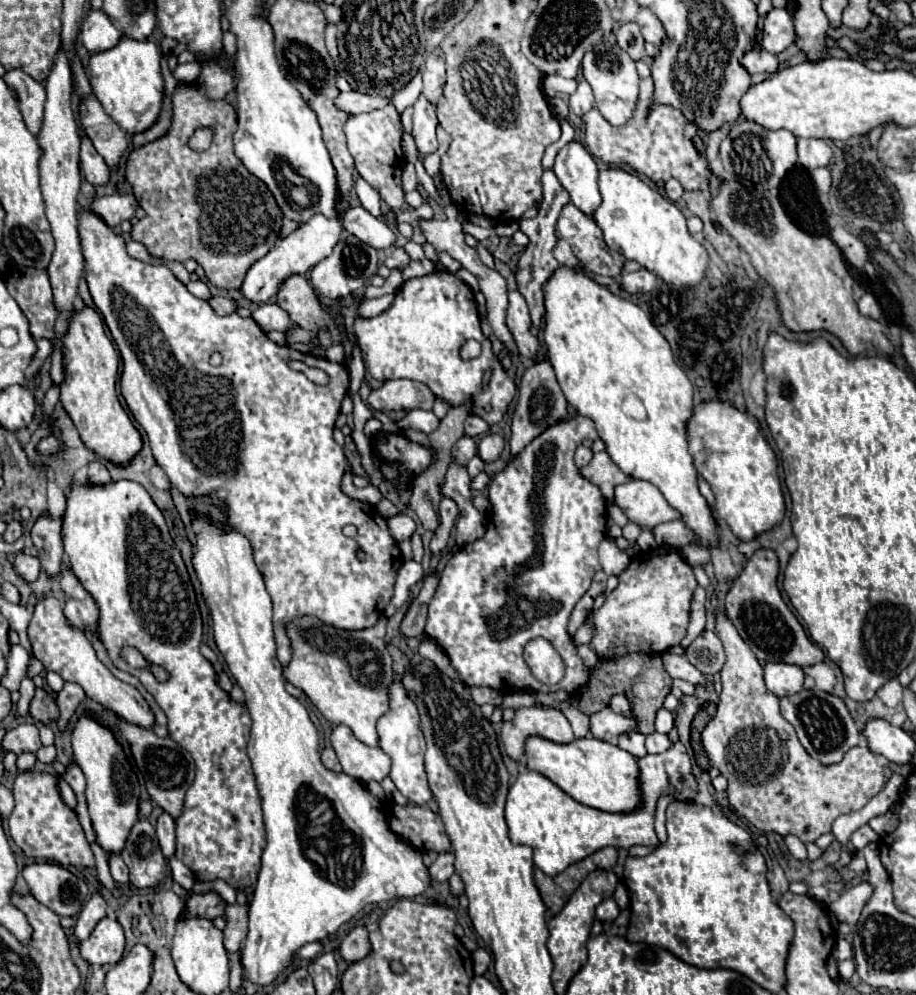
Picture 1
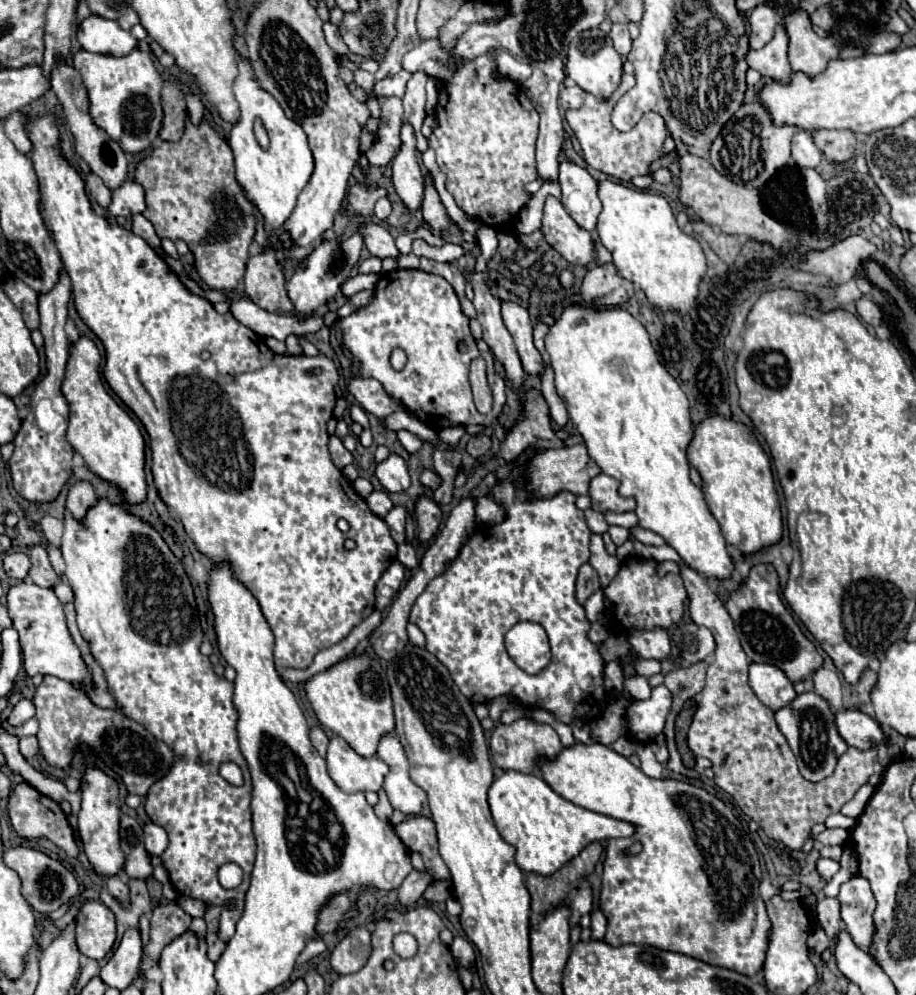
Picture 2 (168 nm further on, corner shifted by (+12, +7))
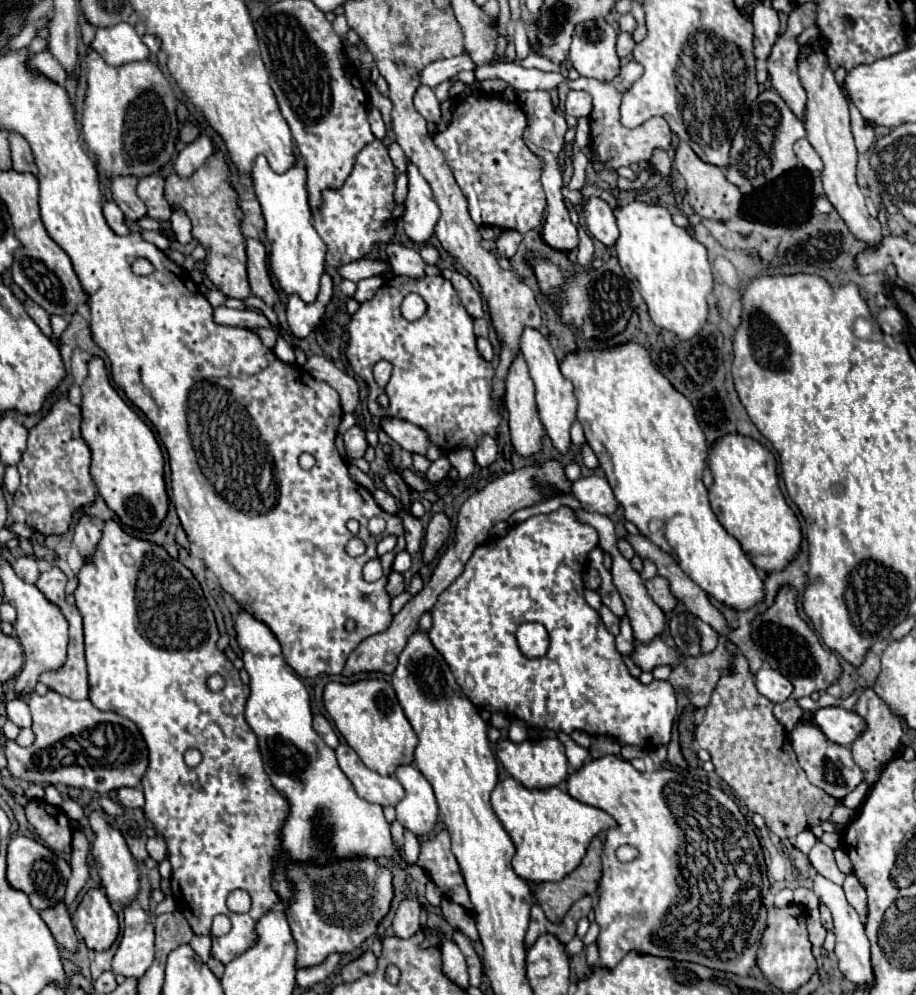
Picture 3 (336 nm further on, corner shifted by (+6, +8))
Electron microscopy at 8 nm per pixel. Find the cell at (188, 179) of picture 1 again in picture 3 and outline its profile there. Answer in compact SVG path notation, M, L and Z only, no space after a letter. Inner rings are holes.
M215 153L207 159L207 163L191 177L181 179L177 175L169 175L165 181L165 197L173 207L181 207L187 211L193 223L193 237L207 249L207 271L205 275L209 281L225 295L233 299L247 299L251 295L249 281L247 281L247 255L245 243L239 229L237 201L235 191L227 183L227 165L223 153ZM187 187L191 191L187 191Z

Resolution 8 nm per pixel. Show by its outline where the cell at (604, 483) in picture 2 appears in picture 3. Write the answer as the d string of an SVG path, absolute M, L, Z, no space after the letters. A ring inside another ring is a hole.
M589 475L573 481L571 495L581 503L583 509L595 511L601 515L611 515L619 507L607 479L599 475Z

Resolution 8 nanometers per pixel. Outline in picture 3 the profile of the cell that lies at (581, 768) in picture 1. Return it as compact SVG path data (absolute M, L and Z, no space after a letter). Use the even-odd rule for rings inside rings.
M615 755L589 761L567 779L567 787L571 797L603 809L617 821L617 827L607 831L605 837L603 879L599 885L599 903L595 907L595 923L599 925L599 965L603 969L613 969L625 953L635 951L641 955L691 961L735 975L749 975L755 967L759 937L765 929L767 909L761 891L769 891L769 881L759 839L741 815L737 803L721 789L713 789L707 783L695 781L695 789L689 787L687 779L673 769L641 773L633 769L629 761L621 761ZM621 845L633 845L639 851L639 857L621 863L615 855ZM679 851L691 851L693 865L689 865L689 869L693 871L689 871L689 877L683 875ZM683 887L691 889L685 889L683 893ZM699 887L705 889L703 895L697 891Z

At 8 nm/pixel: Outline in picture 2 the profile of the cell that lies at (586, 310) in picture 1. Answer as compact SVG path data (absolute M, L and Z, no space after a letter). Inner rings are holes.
M569 304L549 328L545 348L555 370L557 394L567 406L571 422L585 438L589 456L597 462L603 474L621 482L619 494L633 496L637 500L635 514L639 516L639 526L663 536L667 544L679 552L681 560L699 574L707 578L727 578L733 570L733 562L729 558L725 538L705 504L701 488L697 488L689 478L689 462L685 454L693 438L689 402L677 380L659 362L645 326L619 306L597 308L587 304Z

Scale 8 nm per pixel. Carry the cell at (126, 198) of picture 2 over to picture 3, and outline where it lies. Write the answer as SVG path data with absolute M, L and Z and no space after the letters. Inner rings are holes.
M159 175L143 177L137 183L137 195L149 209L151 219L167 221L171 217L171 205L165 199L165 179Z

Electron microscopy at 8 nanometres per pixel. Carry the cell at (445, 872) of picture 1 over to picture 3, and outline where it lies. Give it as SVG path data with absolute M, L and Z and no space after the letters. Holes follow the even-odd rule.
M407 897L393 919L393 931L401 939L409 939L419 931L419 915L421 915L421 905L417 903L415 897Z

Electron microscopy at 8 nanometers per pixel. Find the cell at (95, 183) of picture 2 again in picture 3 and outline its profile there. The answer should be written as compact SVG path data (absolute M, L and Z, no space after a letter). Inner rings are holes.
M105 203L103 215L105 215L109 227L111 227L117 235L129 235L129 227L127 227L125 215L121 213L121 209L119 209L115 203Z

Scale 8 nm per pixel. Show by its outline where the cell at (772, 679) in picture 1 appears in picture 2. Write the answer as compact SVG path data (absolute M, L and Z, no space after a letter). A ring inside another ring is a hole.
M751 664L749 684L757 698L771 710L787 706L795 694L787 674L773 664Z

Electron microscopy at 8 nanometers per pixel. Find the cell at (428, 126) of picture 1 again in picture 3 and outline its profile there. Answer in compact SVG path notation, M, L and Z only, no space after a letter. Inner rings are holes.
M409 163L407 175L409 175L409 195L405 199L407 209L401 221L407 237L413 243L427 243L435 235L435 225L441 217L441 211L431 195L427 181L413 163Z

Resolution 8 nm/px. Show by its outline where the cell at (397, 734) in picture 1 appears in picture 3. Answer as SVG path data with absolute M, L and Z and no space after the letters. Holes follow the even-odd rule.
M401 765L395 773L405 789L403 801L399 801L397 821L415 837L429 837L437 823L437 801L429 781L413 765Z

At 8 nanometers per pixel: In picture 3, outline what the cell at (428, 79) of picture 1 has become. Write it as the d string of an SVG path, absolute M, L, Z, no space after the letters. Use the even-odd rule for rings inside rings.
M421 85L415 93L415 109L429 121L429 123L437 123L439 117L441 117L441 111L439 111L439 101L433 93L431 87L427 85Z

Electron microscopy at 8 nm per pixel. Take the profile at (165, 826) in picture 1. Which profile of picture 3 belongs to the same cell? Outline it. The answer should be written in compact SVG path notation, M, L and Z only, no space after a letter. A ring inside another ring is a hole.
M159 835L151 837L147 841L147 851L149 851L149 857L153 857L157 863L161 863L165 859L165 855L167 855L167 847L165 847L163 837L159 837Z

